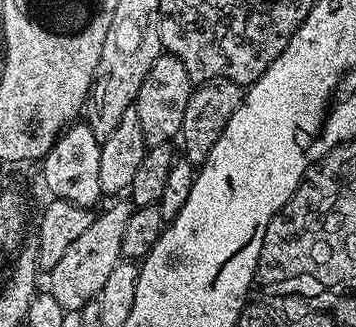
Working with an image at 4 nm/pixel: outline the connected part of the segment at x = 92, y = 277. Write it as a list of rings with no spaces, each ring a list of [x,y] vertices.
[[[118,200],[115,206],[99,213],[84,232],[69,245],[60,262],[49,270],[50,286],[48,292],[62,306],[62,309],[81,310],[88,302],[95,301],[98,293],[104,288],[112,268],[123,259],[122,244],[124,242],[124,227],[127,226],[132,209],[129,201]]]

